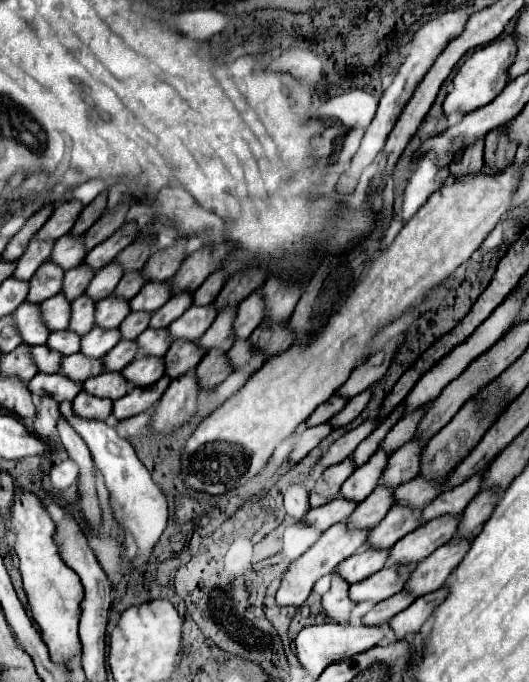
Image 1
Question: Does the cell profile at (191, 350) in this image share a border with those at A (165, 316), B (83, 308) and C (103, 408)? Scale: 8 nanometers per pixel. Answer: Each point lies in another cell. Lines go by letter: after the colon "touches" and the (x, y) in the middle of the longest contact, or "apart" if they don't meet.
A: apart
B: apart
C: apart

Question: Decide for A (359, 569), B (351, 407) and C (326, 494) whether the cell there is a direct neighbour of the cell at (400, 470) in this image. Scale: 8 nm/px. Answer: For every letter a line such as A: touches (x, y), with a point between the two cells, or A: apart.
A: apart
B: apart
C: apart

